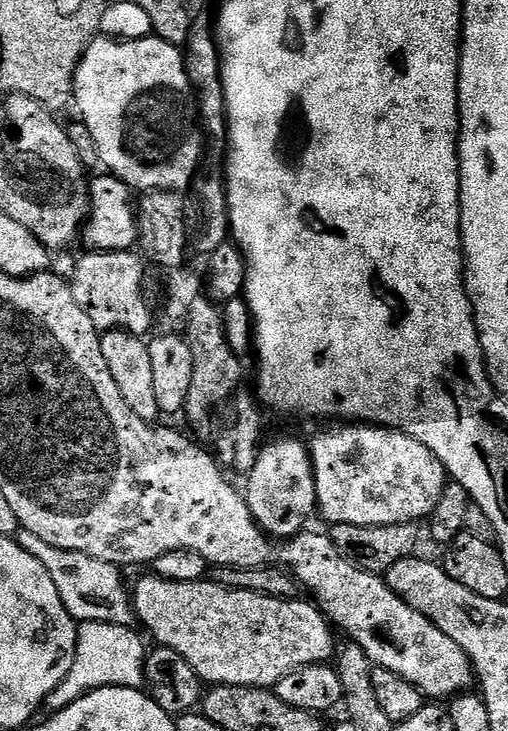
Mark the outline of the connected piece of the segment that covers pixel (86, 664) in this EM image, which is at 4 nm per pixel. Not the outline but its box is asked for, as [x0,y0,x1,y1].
[46,620,146,713]

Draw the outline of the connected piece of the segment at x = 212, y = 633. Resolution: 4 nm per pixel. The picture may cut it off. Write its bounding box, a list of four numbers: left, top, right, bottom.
[134,574,337,689]

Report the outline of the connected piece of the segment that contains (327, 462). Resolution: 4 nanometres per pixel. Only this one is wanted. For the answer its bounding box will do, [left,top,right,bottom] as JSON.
[310,422,450,526]

